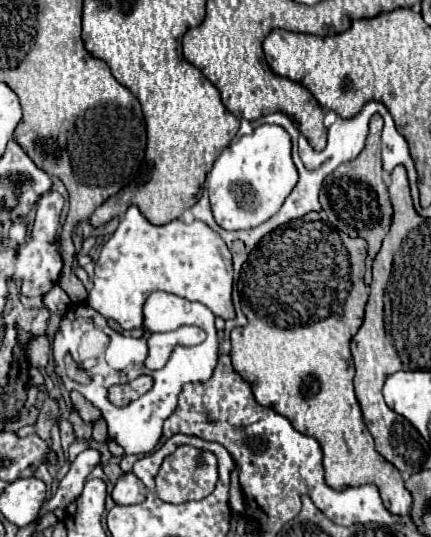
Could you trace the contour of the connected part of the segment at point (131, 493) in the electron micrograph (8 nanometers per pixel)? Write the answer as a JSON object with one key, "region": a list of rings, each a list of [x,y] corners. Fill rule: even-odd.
{"region":[[[123,474],[113,488],[113,500],[115,504],[121,504],[121,506],[139,504],[145,496],[146,487],[135,474]]]}

